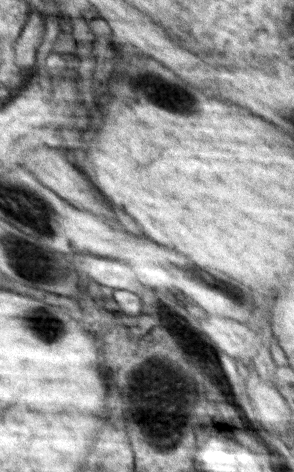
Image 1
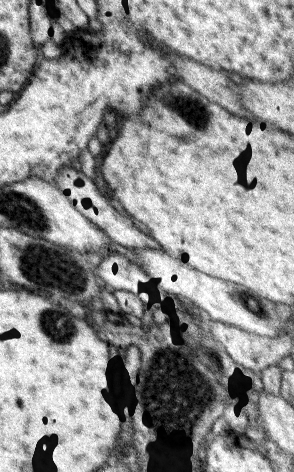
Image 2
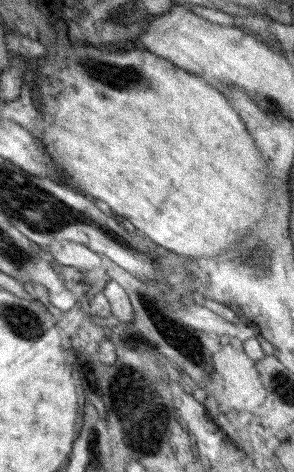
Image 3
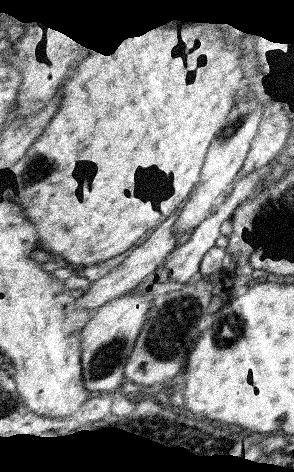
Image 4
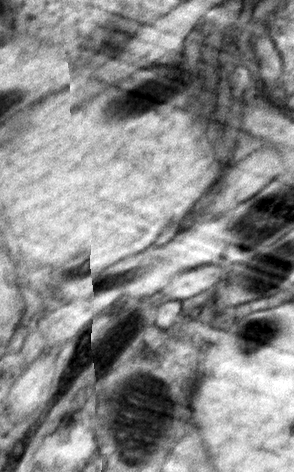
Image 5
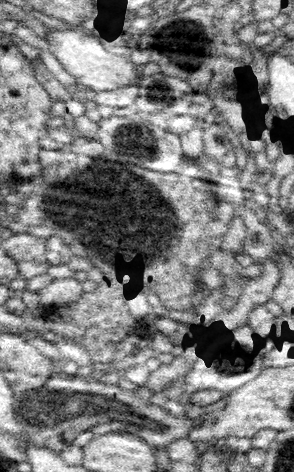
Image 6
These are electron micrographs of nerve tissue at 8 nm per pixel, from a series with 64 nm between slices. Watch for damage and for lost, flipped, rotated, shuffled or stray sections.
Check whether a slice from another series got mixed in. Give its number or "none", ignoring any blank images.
6

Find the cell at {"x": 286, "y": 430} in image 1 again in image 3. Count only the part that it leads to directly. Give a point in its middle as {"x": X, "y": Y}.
{"x": 234, "y": 383}

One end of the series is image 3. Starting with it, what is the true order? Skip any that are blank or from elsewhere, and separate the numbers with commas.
3, 5, 1, 2, 4

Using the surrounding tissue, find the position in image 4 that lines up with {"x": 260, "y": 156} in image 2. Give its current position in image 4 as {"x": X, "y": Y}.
{"x": 85, "y": 114}

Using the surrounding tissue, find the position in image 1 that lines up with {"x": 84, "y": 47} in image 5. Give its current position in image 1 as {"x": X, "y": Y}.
{"x": 210, "y": 35}

